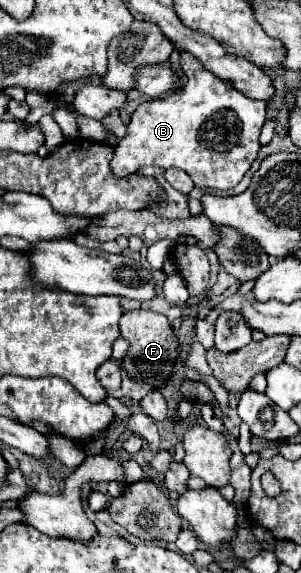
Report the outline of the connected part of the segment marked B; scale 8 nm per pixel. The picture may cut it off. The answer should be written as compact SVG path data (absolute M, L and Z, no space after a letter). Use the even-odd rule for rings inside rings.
M180 53L180 69L184 73L180 89L176 89L170 95L150 99L134 111L126 137L114 147L112 171L116 177L126 177L146 165L154 165L160 169L176 167L186 171L196 187L202 189L210 187L210 189L224 189L224 191L232 189L242 181L252 161L258 157L260 151L258 137L266 121L266 103L246 97L244 93L234 89L232 83L216 77L190 53Z

